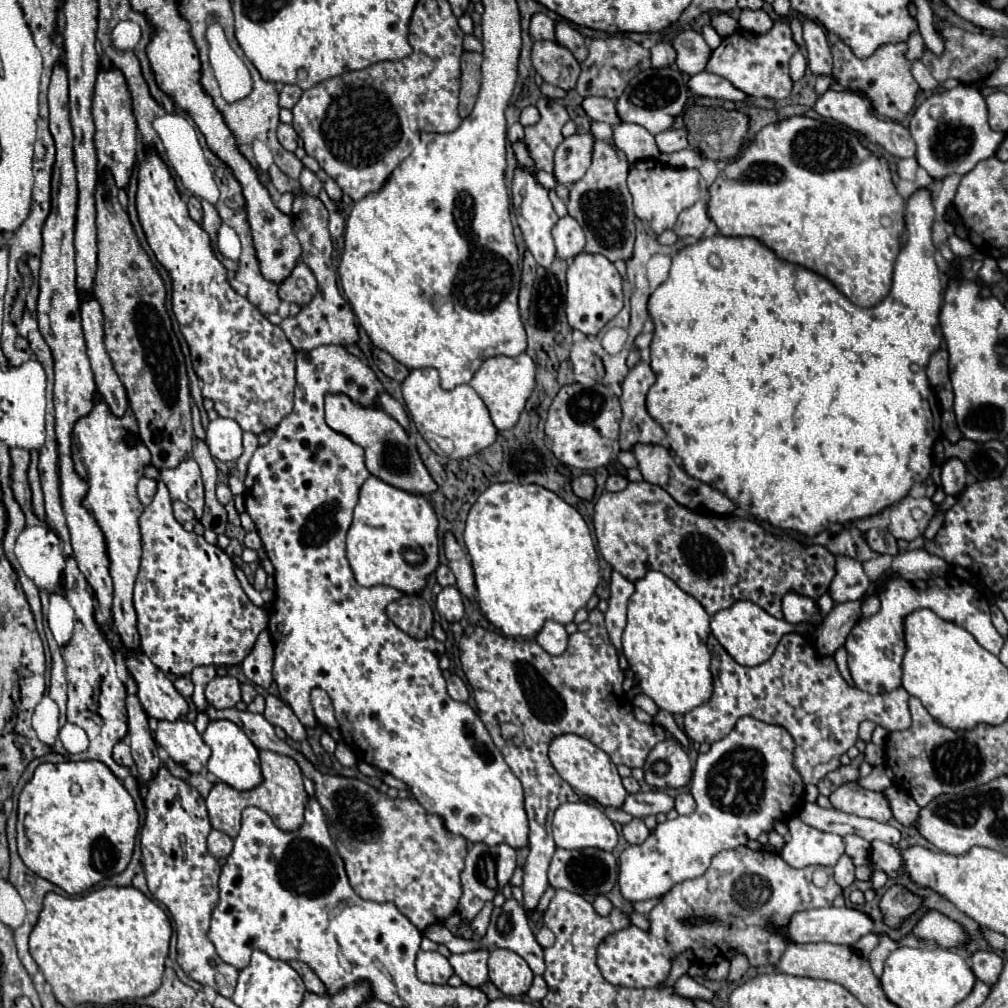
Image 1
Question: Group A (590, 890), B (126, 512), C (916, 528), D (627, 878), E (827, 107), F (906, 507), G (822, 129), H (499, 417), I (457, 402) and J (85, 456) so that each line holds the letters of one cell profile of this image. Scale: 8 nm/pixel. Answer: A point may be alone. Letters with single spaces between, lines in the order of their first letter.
A
B J
C F
D
E
G
H
I

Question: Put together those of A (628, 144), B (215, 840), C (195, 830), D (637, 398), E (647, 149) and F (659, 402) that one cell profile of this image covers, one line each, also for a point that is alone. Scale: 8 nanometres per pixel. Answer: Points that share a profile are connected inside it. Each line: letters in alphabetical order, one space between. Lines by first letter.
A E
B
C
D
F

